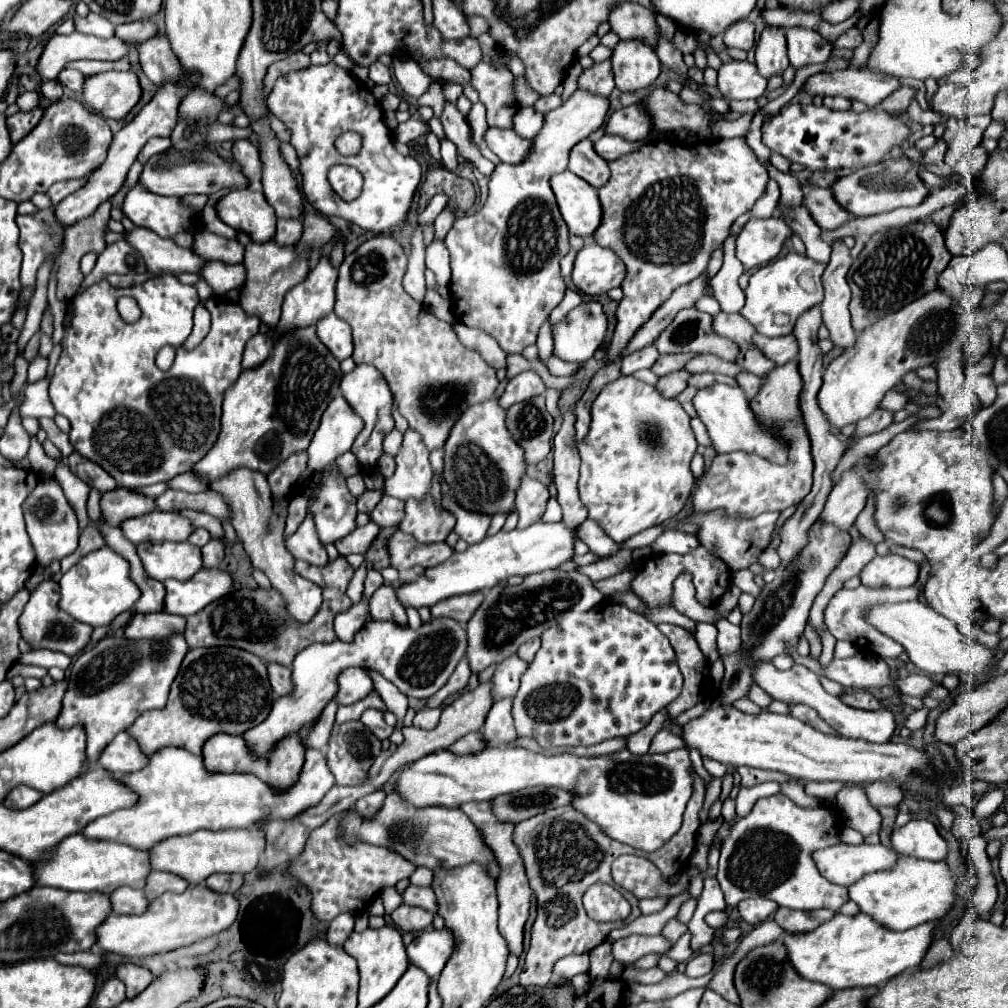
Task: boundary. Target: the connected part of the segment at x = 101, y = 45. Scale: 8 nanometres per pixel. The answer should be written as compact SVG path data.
M81 32L69 36L51 36L47 42L37 70L45 80L55 80L57 74L73 60L121 60L129 54L129 44L121 38L97 38Z

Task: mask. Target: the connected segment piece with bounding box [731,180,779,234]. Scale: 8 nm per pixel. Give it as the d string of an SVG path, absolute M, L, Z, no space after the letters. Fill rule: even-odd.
M769 180L763 196L755 202L755 206L753 206L749 212L745 212L745 214L733 224L733 228L731 228L733 234L739 232L739 228L741 228L749 218L769 218L769 216L773 216L773 214L775 214L775 208L777 208L777 200L779 200L779 186L777 186L775 180Z

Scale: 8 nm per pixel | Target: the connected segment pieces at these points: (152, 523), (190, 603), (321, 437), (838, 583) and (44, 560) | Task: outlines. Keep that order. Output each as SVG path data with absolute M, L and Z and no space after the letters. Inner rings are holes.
M149 512L145 516L129 518L121 524L125 538L133 544L163 544L163 542L183 542L193 532L193 526L187 518L173 512Z
M203 568L197 576L179 582L179 580L165 580L165 604L163 610L177 616L191 616L199 612L219 596L229 594L233 588L233 578L223 570L207 570Z
M343 396L333 398L329 408L325 410L325 416L321 416L321 424L307 448L309 462L299 484L305 484L311 474L321 472L337 456L349 452L361 430L363 420L351 410L347 400Z
M859 536L859 540L853 542L853 546L849 548L843 562L837 566L837 570L827 578L821 594L815 598L815 604L809 614L809 624L815 628L817 636L821 636L821 632L827 630L825 620L823 620L823 610L825 610L827 602L831 600L831 596L843 588L845 580L849 580L851 576L857 576L873 558L875 558L875 544L869 542L867 538Z
M51 476L39 478L35 490L23 502L23 516L25 516L31 544L37 552L37 564L49 566L51 560L61 560L77 548L77 542L79 542L77 516L75 516L73 508L69 506L69 502L55 478L51 478Z

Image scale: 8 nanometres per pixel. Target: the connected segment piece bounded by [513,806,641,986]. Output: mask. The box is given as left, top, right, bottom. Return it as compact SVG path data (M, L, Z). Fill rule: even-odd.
M569 806L553 808L549 812L537 814L529 820L515 824L513 842L523 858L525 872L529 878L529 886L537 896L537 920L531 930L531 948L525 956L525 966L521 972L523 986L545 986L553 976L553 966L559 958L569 954L591 952L599 946L613 928L625 926L641 916L637 908L637 898L621 886L615 886L611 878L611 862L621 854L635 854L629 846L611 840L605 836L599 826L587 820L581 812ZM605 882L615 886L625 900L631 904L631 914L621 922L595 922L589 920L581 896L591 884Z

